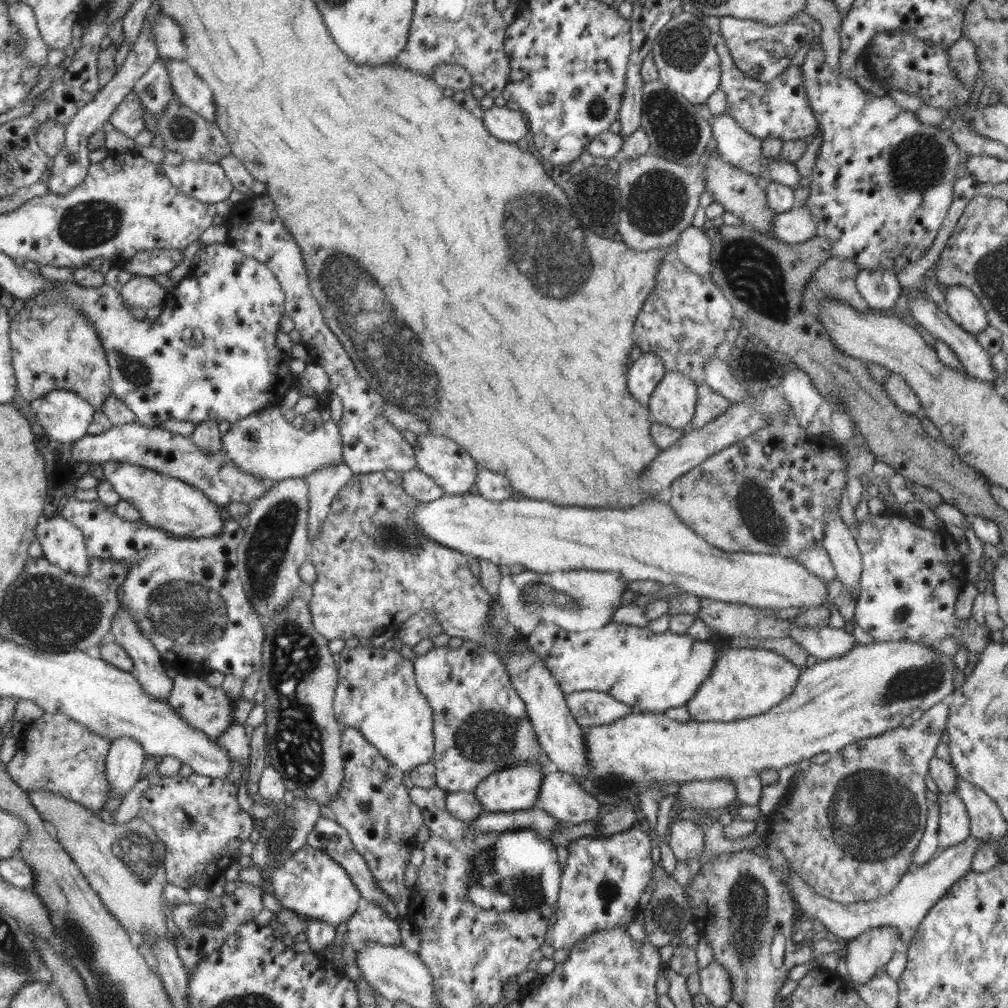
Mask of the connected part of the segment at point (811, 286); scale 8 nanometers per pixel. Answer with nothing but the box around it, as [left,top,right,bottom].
[803,257,869,317]

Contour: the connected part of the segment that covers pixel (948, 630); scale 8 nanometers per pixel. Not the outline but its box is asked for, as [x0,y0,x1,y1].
[853,509,991,673]

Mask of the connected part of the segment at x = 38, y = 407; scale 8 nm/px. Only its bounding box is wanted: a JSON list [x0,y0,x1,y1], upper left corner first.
[31,390,95,444]

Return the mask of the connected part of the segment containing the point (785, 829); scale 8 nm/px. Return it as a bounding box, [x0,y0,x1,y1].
[761,701,950,903]

